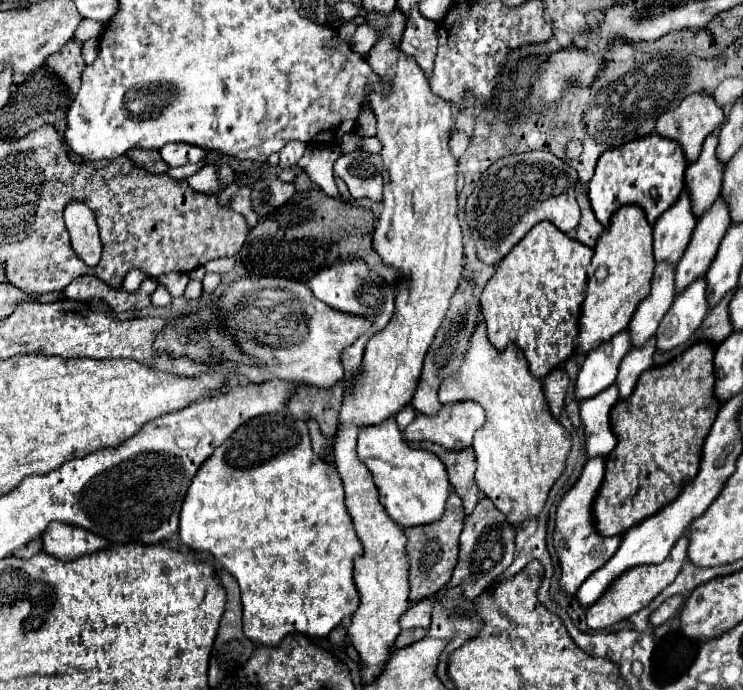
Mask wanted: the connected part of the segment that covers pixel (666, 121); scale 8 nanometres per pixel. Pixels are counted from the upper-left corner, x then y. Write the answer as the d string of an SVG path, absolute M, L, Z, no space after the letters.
M693 93L693 95L685 97L673 111L667 111L667 113L663 113L657 119L657 133L681 143L689 163L693 163L699 157L699 151L701 151L701 145L703 145L705 137L709 133L713 133L717 127L721 127L723 121L725 121L723 109L715 103L715 99L711 95L707 95L707 93Z

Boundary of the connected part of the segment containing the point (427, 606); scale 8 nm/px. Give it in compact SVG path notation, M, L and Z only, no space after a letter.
M431 597L425 601L419 601L409 607L409 611L401 617L401 627L411 629L411 627L429 627L431 625L431 609L433 603L441 601L439 597Z

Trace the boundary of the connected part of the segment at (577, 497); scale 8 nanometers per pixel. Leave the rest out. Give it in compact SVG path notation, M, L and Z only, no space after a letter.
M603 455L591 457L583 469L579 481L575 483L575 487L569 493L565 493L565 497L561 499L561 503L557 507L553 543L557 549L559 561L561 561L561 591L567 595L575 595L577 589L581 587L581 583L615 555L615 551L619 549L621 539L623 539L623 535L603 537L595 529L593 503L595 503L595 495L603 483L603 475L605 475L605 457Z

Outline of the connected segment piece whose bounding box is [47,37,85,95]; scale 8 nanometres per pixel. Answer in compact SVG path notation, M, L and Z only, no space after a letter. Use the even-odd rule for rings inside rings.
M73 37L55 55L47 57L49 69L55 71L63 79L63 83L69 87L71 95L75 95L79 91L81 73L85 67L85 61L81 57L81 47L83 47L83 43L75 41L75 37Z

